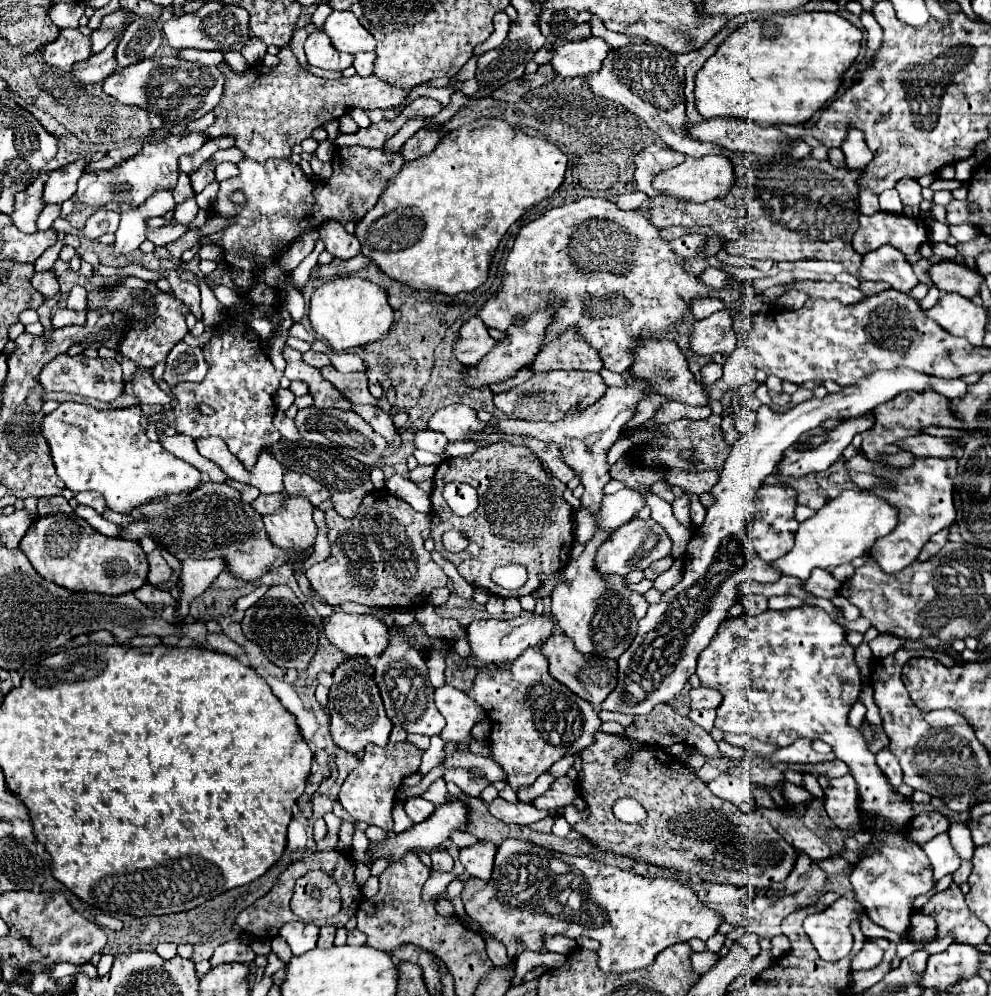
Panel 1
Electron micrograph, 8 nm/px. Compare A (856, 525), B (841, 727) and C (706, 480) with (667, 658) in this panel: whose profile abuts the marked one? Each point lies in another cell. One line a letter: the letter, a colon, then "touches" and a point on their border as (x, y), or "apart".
A: touches (773, 569)
B: touches (708, 644)
C: touches (716, 482)

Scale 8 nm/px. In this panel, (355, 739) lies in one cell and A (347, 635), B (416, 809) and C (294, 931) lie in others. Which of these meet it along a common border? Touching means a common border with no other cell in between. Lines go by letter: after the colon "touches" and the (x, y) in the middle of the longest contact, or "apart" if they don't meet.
A: touches (356, 656)
B: apart
C: apart

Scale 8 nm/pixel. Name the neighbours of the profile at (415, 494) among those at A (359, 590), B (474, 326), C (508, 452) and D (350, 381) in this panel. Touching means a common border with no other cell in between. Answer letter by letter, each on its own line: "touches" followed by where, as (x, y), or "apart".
A: touches (405, 501)
B: apart
C: touches (430, 503)
D: apart

